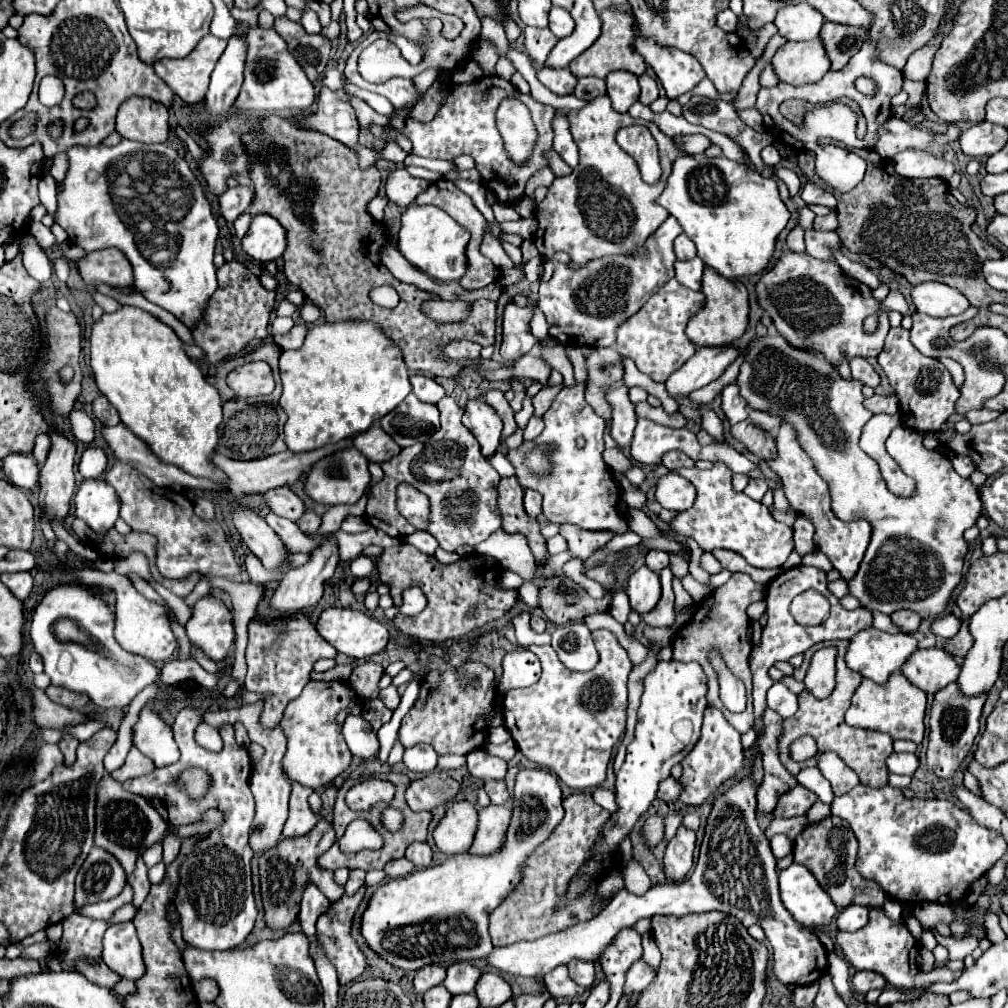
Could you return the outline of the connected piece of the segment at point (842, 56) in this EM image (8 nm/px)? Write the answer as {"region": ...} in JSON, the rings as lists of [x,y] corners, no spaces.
{"region":[[[826,20],[820,38],[832,62],[830,70],[840,70],[858,52],[858,48],[862,48],[868,38],[868,30],[864,26],[846,26]]]}

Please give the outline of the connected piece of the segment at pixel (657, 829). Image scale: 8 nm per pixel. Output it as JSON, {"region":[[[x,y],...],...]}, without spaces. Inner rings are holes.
{"region":[[[652,814],[648,816],[648,820],[644,822],[642,826],[642,836],[644,836],[644,842],[654,848],[660,840],[662,840],[662,834],[664,834],[664,824],[662,824],[662,816],[658,814]]]}

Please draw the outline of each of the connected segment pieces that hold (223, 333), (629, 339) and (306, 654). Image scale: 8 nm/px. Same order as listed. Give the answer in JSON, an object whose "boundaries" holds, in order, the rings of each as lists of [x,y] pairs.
{"boundaries":[[[[226,262],[218,268],[218,290],[208,300],[204,316],[190,330],[194,344],[202,348],[206,362],[218,362],[238,354],[250,340],[268,338],[268,320],[274,308],[276,294],[268,292],[258,276],[240,262]]],[[[676,278],[668,280],[634,316],[624,320],[616,330],[616,346],[622,356],[636,362],[638,370],[648,374],[654,382],[666,382],[666,378],[678,370],[696,348],[686,340],[686,322],[704,308],[704,294],[682,286]]],[[[304,612],[270,618],[254,616],[248,624],[248,674],[244,688],[262,696],[262,726],[276,728],[282,720],[286,704],[294,700],[310,680],[314,662],[320,658],[336,658],[336,654],[336,648],[318,634],[312,618]]]]}

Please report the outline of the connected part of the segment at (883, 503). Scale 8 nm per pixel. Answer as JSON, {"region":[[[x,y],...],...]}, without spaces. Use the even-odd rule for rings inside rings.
{"region":[[[780,334],[756,336],[748,342],[744,364],[740,368],[740,376],[736,384],[740,388],[740,396],[746,400],[750,408],[774,414],[780,420],[786,420],[788,424],[792,424],[802,450],[812,458],[816,472],[828,484],[830,498],[832,498],[832,512],[842,521],[866,518],[870,520],[870,524],[874,524],[872,540],[864,554],[864,560],[856,576],[848,580],[850,594],[860,600],[862,608],[872,610],[872,612],[882,612],[890,616],[896,610],[912,610],[912,612],[918,612],[922,618],[936,618],[936,614],[940,614],[946,608],[952,590],[958,586],[962,578],[964,556],[968,552],[968,542],[962,538],[962,532],[966,528],[972,528],[978,516],[982,514],[982,502],[972,482],[956,474],[946,456],[942,456],[936,450],[926,450],[922,446],[920,434],[916,434],[914,430],[906,426],[896,426],[890,438],[886,440],[886,450],[890,456],[894,456],[902,472],[914,478],[916,492],[908,498],[896,496],[894,492],[890,492],[878,470],[876,460],[870,458],[866,452],[862,452],[858,446],[860,432],[873,416],[862,406],[864,384],[860,380],[844,380],[838,368],[834,368],[822,356],[822,352],[794,348]]]}

